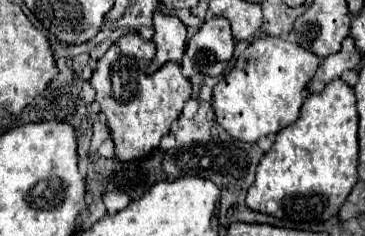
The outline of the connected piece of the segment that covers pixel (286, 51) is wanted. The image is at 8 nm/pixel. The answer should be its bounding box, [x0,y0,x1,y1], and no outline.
[212,35,320,143]

